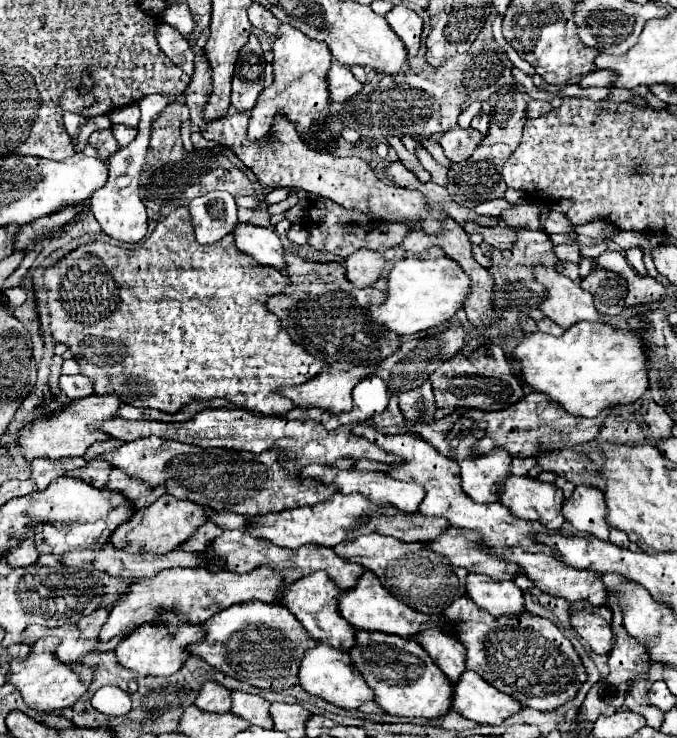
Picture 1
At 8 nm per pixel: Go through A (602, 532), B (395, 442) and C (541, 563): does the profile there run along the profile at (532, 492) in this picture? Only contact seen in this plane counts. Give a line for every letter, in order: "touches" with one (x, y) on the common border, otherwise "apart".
A: touches (562, 512)
B: touches (524, 519)
C: apart

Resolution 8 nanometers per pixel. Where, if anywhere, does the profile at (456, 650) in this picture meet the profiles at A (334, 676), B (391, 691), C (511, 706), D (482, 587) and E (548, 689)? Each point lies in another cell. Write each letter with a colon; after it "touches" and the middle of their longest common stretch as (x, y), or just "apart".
A: apart
B: touches (433, 661)
C: touches (460, 677)
D: apart
E: touches (465, 649)

